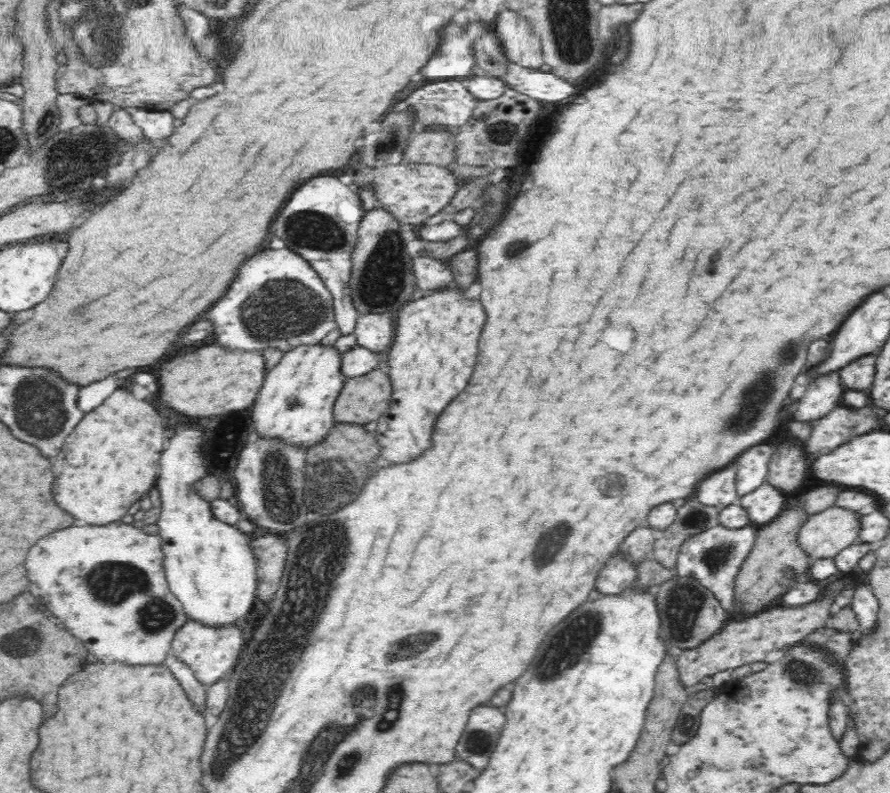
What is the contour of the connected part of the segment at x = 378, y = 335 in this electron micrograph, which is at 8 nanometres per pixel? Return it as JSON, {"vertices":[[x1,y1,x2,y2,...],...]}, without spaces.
{"vertices":[[359,314,354,334,357,343,376,352,382,352,393,343,395,316,391,314]]}

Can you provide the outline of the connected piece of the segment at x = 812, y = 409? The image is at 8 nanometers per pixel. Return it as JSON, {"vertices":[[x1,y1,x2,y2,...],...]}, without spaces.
{"vertices":[[839,371,816,374,803,396,796,401,796,420,822,418,827,412,842,405,841,399,845,391]]}

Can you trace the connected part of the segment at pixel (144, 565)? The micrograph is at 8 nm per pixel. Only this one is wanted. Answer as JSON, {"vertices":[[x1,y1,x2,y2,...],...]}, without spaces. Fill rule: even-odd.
{"vertices":[[72,524,50,532,28,550,24,562,28,588,96,658,164,664,174,633,188,616,169,589,162,552,158,535,146,534,130,524]]}

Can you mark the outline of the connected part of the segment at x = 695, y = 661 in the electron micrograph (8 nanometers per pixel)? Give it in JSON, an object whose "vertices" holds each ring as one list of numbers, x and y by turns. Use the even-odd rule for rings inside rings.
{"vertices":[[839,576,835,578,832,584,824,588,821,598,818,598,817,601,798,607,775,604,750,616,731,619,702,644,696,648,683,649,682,654,674,657,680,685,684,689,690,689,693,685,698,685,704,676,713,676,725,670,730,672,740,666,762,662,764,654,768,654,772,650,799,644,812,630,826,626,828,616,836,609,834,598,851,582,852,578,849,576,847,579,844,576]]}

